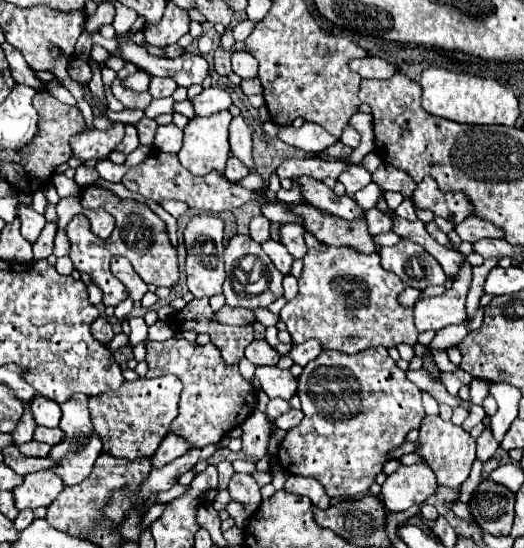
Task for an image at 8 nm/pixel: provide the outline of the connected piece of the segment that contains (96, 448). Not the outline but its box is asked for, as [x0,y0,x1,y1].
[47,393,101,487]

